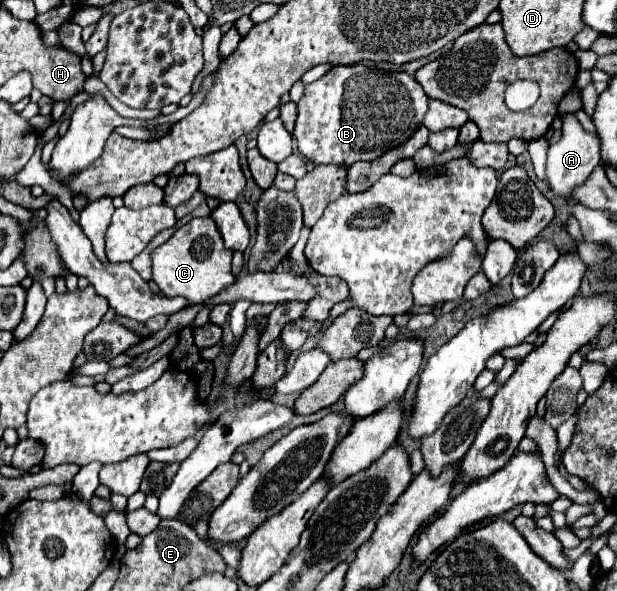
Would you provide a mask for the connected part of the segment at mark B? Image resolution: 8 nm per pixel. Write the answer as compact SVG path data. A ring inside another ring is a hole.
M363 63L359 65L335 65L321 79L309 83L301 101L297 103L297 121L293 137L305 159L315 163L333 163L333 165L353 165L357 161L373 161L385 151L401 145L409 135L423 123L429 97L423 87L405 71L381 71L369 69Z

